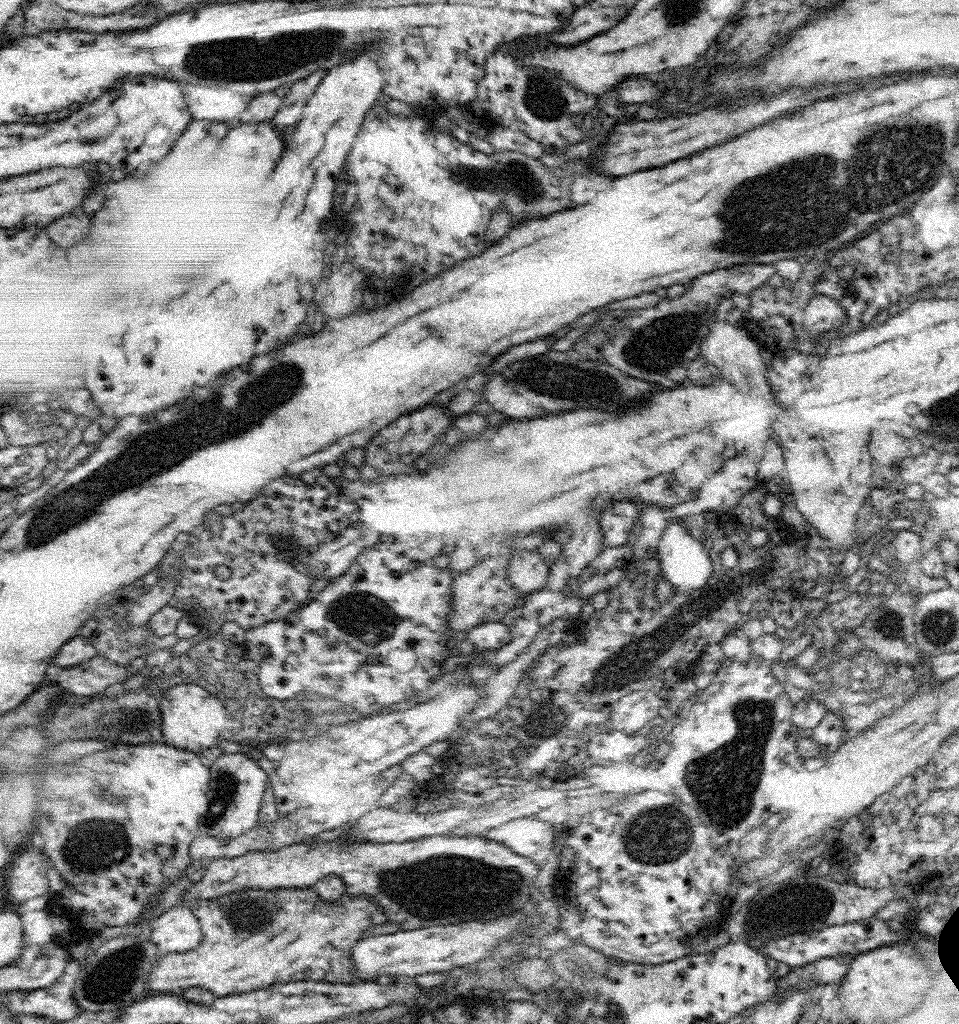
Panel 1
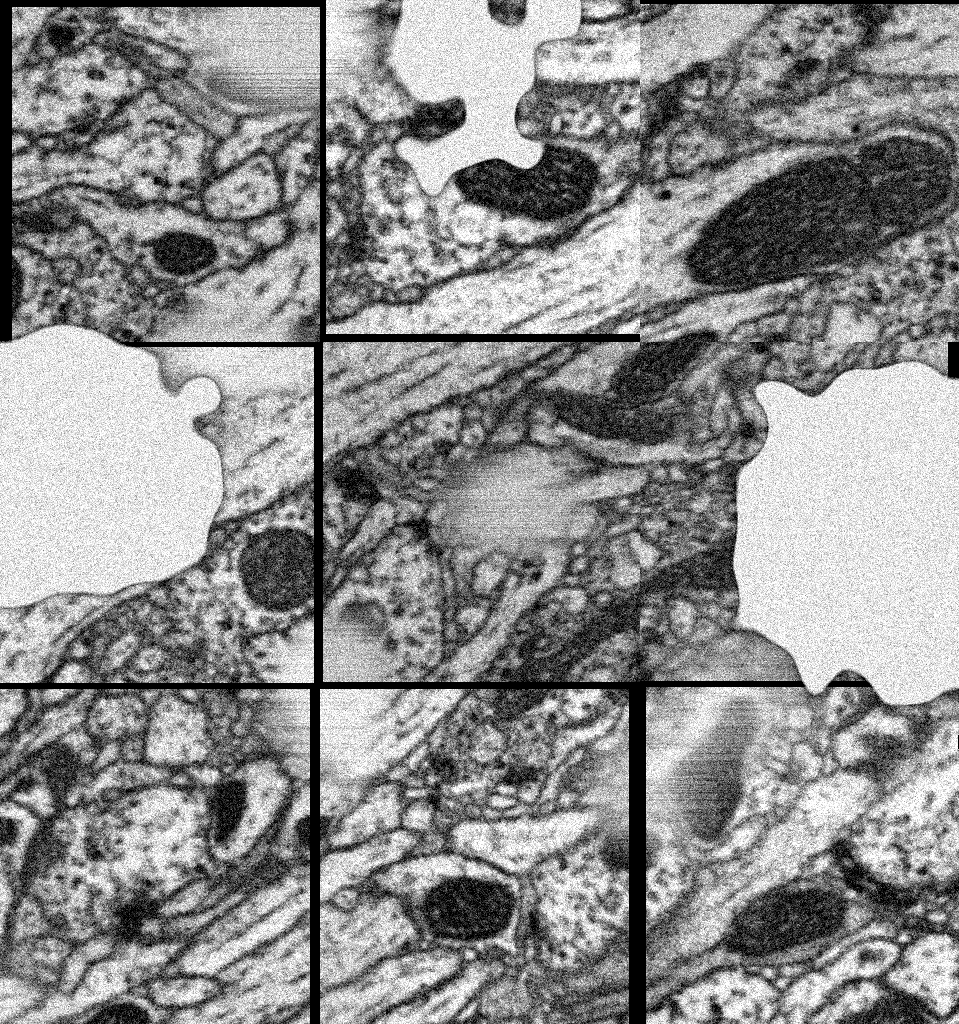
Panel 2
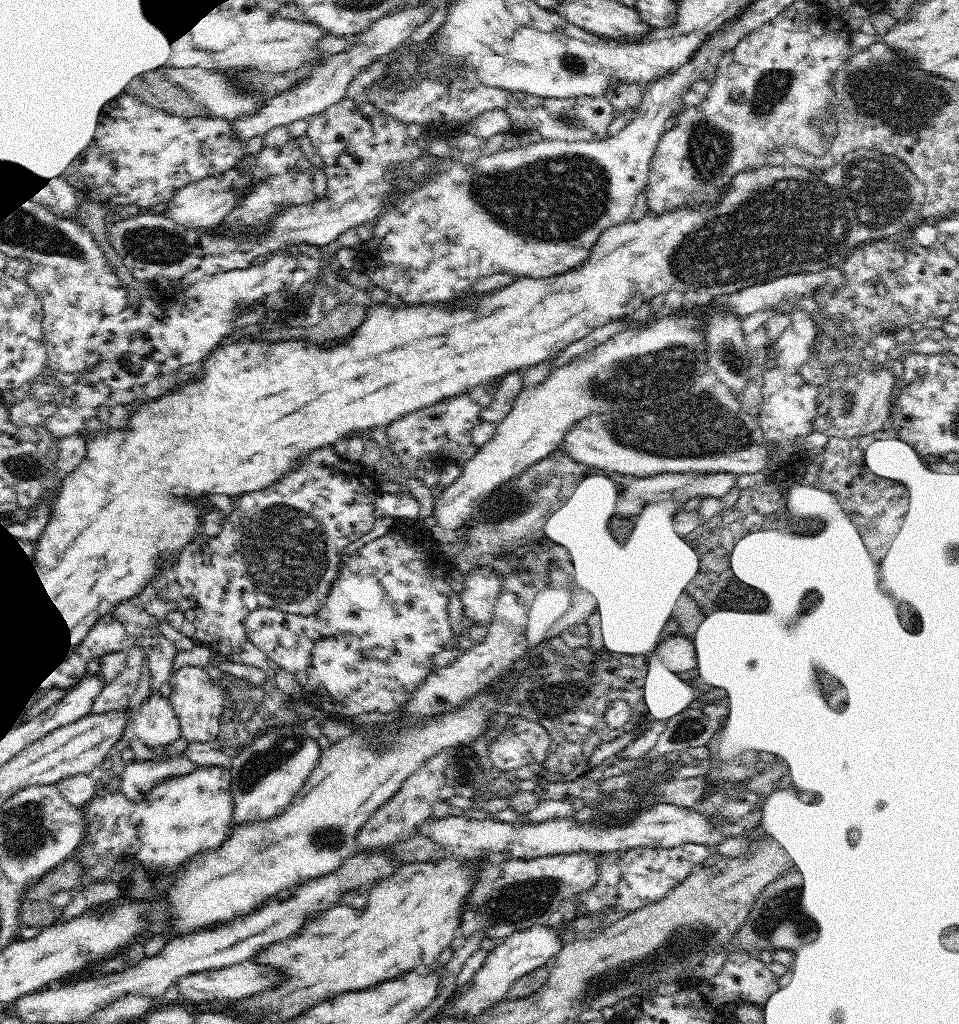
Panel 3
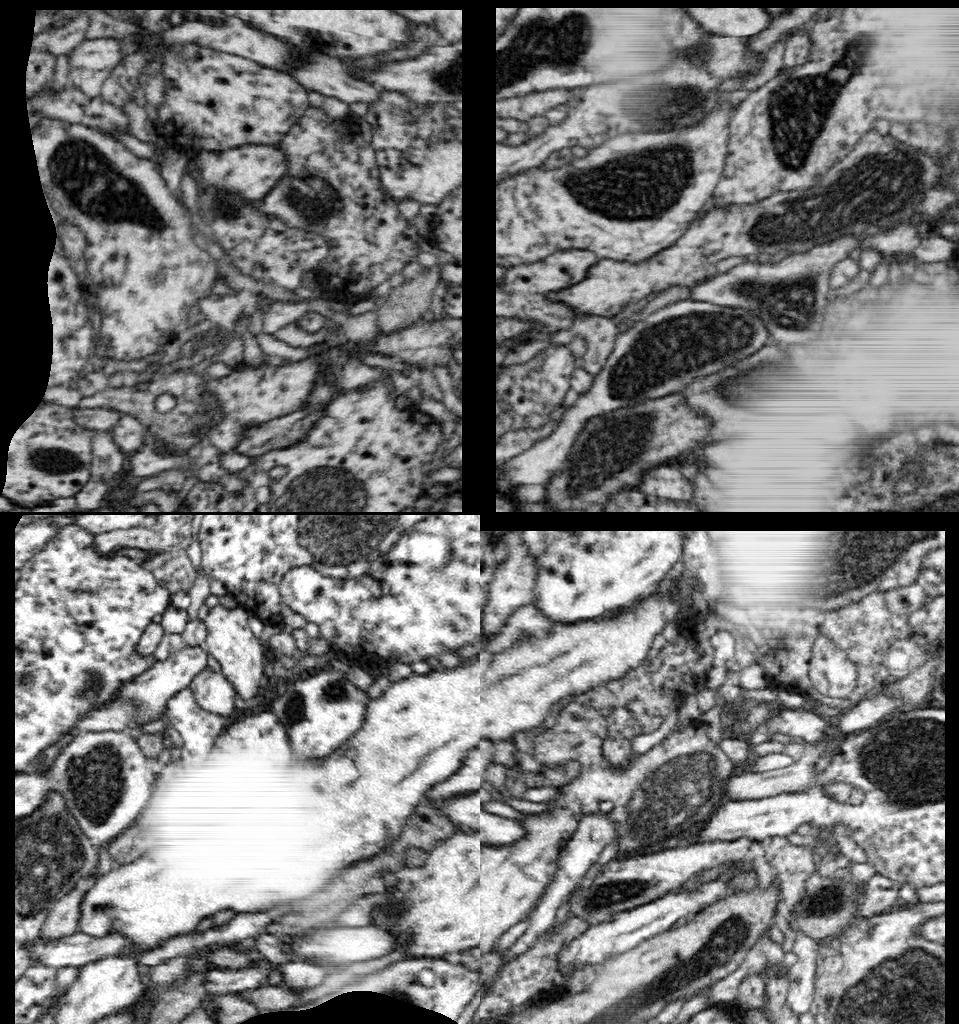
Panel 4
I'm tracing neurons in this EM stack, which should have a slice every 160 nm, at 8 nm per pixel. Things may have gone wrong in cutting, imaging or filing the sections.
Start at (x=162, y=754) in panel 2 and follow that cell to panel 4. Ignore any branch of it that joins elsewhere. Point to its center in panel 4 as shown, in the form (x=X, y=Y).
(x=242, y=660)

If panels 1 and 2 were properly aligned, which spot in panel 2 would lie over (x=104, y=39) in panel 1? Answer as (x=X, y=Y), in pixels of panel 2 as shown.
(x=124, y=56)

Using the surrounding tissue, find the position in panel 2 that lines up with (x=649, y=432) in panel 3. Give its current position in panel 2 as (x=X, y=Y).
(x=637, y=426)

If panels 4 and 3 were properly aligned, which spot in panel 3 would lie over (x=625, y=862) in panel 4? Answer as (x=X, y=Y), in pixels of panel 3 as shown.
(x=579, y=860)

